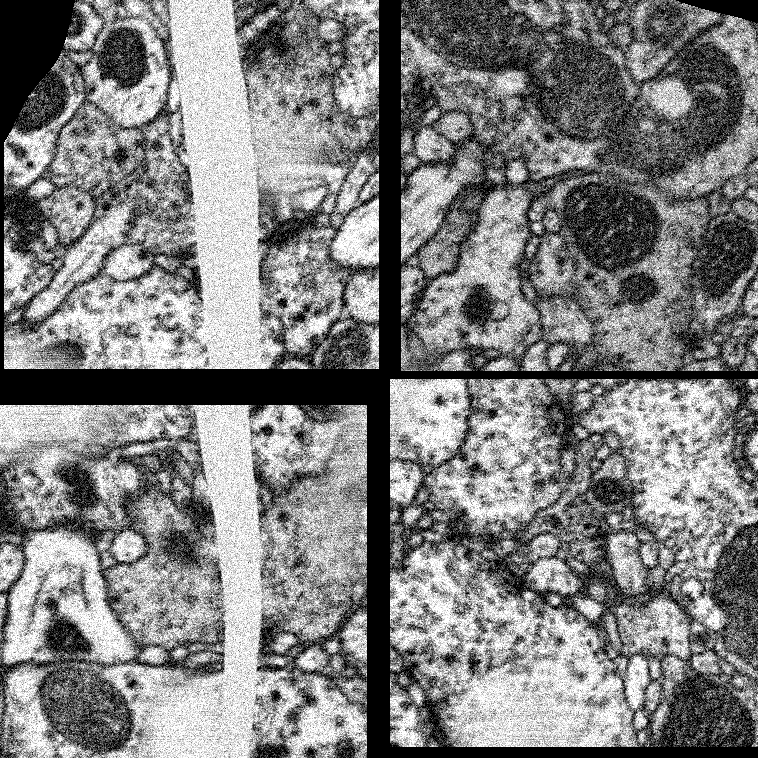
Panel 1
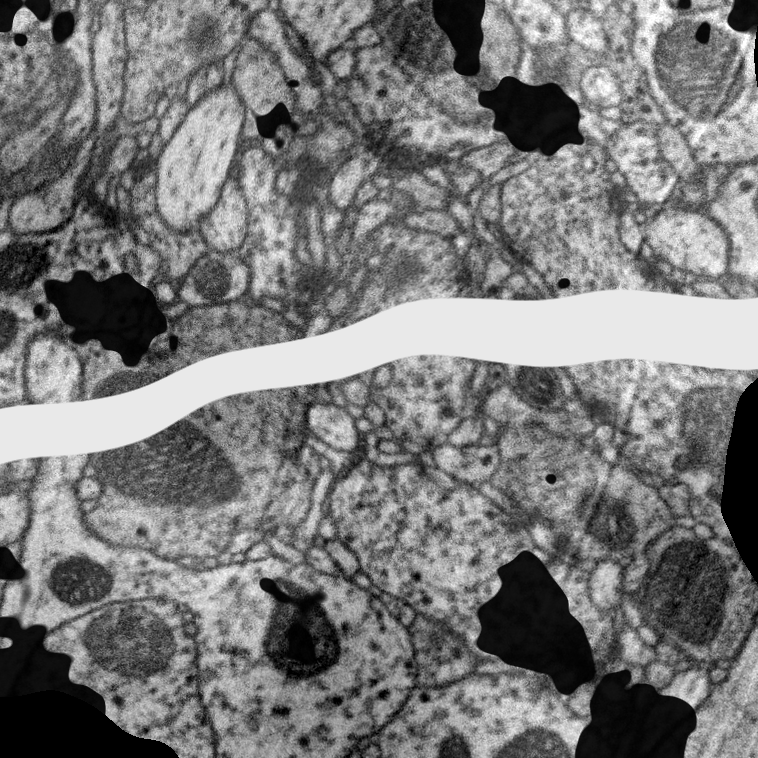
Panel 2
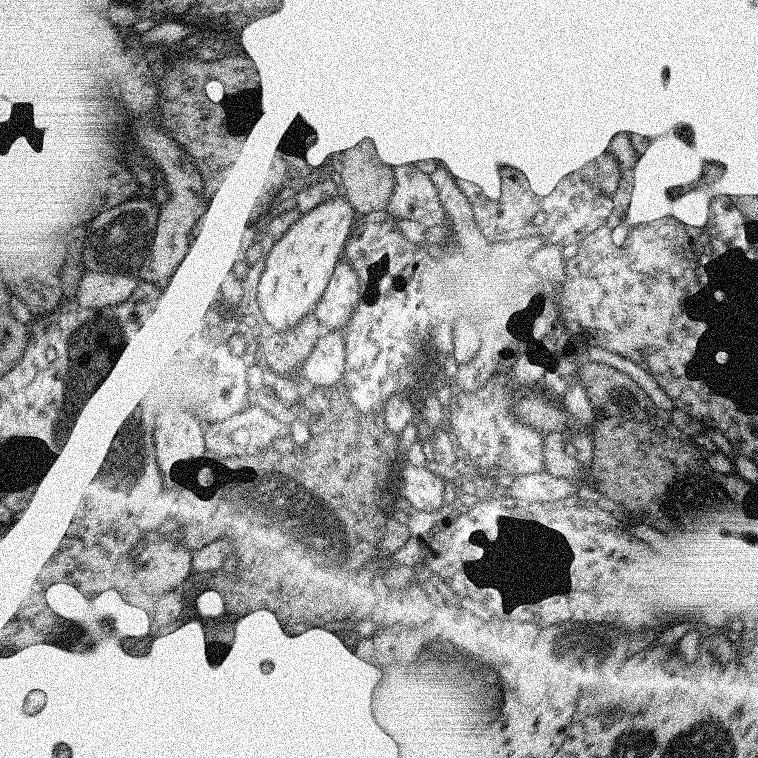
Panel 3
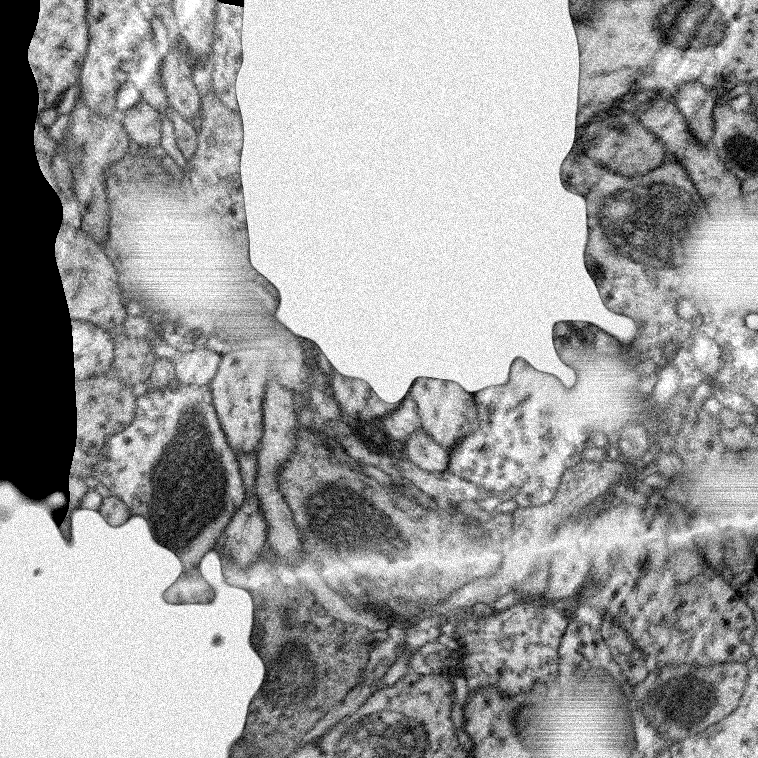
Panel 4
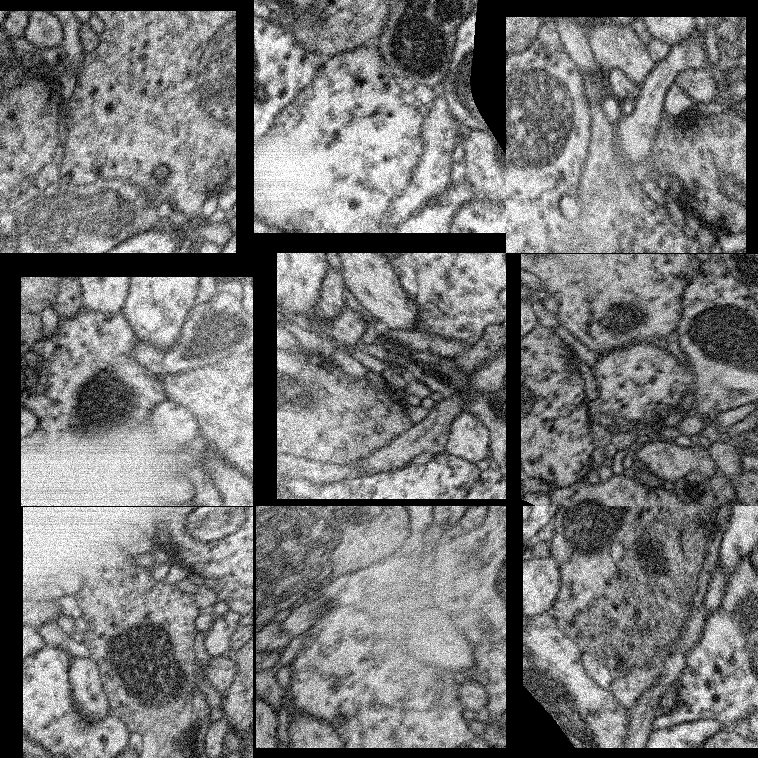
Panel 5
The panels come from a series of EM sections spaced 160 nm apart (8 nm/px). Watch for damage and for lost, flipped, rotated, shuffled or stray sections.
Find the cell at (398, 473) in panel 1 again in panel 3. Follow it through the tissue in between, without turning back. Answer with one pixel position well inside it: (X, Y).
(423, 490)

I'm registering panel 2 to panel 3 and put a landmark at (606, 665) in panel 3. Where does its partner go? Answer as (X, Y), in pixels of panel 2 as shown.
(474, 662)

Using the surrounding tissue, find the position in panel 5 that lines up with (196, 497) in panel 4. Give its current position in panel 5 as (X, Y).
(109, 412)

